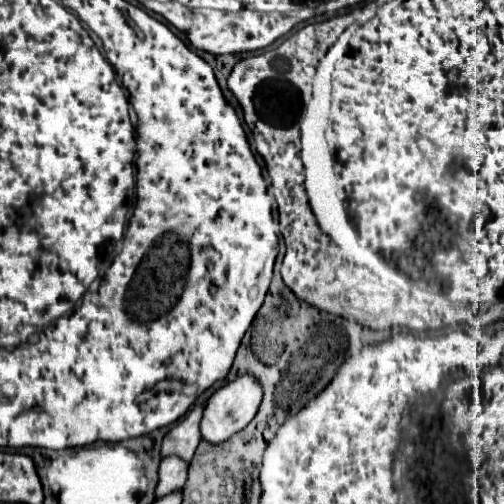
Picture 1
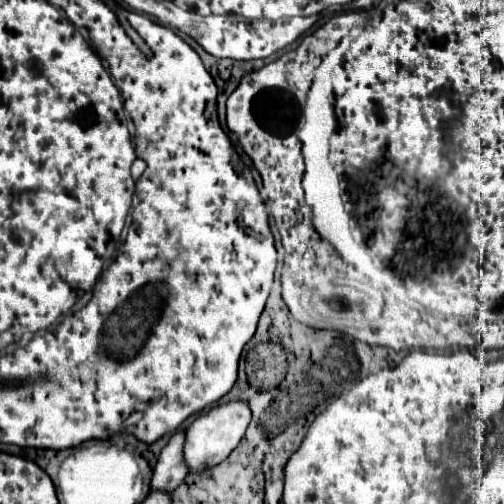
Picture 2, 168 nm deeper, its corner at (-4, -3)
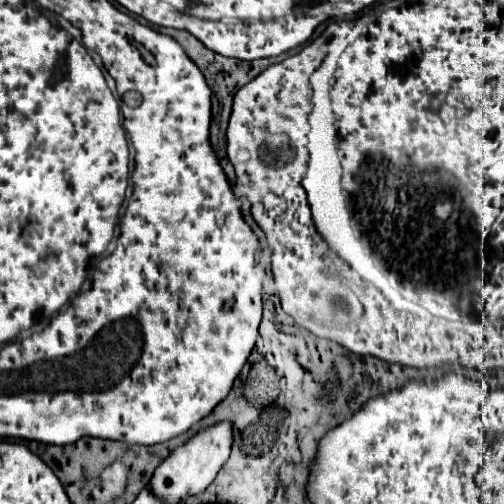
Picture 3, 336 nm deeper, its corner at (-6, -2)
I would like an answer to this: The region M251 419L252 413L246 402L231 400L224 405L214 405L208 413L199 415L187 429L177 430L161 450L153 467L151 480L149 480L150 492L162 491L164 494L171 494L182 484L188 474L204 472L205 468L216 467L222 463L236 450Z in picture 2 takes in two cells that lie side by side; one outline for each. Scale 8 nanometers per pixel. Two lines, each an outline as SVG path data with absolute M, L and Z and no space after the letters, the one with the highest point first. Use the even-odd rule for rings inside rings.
M231 400L226 404L217 404L196 420L185 430L183 444L183 462L189 474L204 472L205 468L216 467L229 457L245 435L246 428L252 419L248 404L243 400Z
M177 430L171 435L169 443L163 447L158 457L151 480L150 492L162 491L171 494L182 484L188 476L188 468L183 462L183 444L185 443L185 430Z

